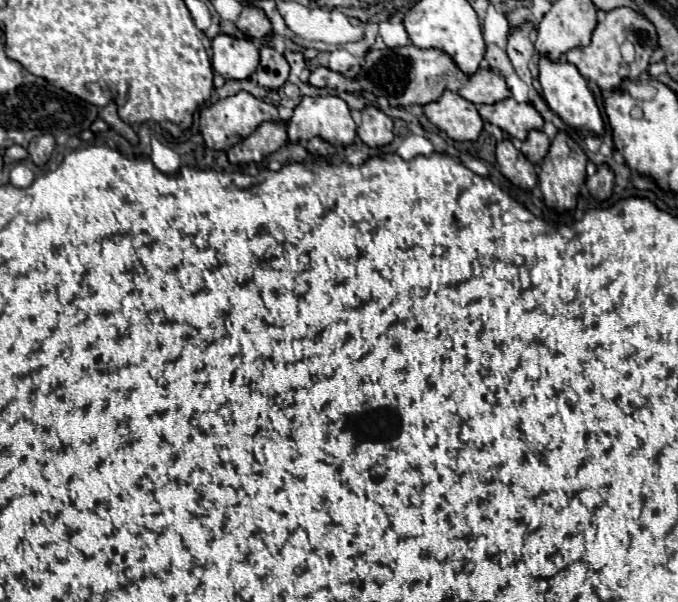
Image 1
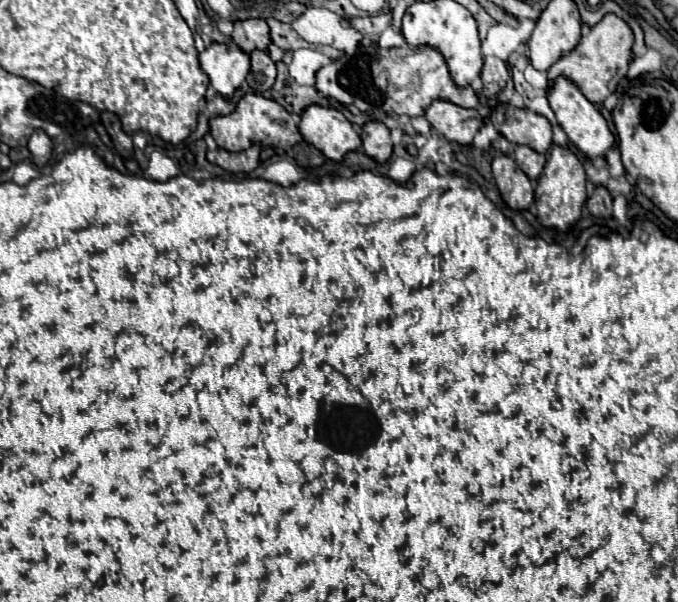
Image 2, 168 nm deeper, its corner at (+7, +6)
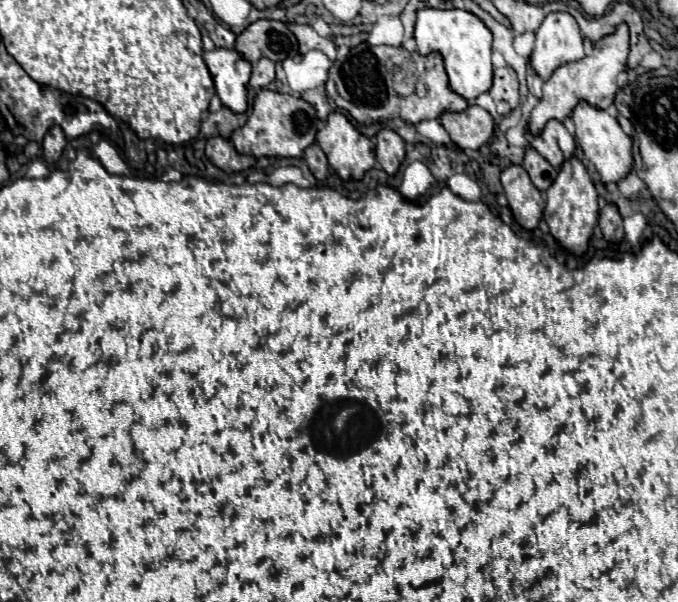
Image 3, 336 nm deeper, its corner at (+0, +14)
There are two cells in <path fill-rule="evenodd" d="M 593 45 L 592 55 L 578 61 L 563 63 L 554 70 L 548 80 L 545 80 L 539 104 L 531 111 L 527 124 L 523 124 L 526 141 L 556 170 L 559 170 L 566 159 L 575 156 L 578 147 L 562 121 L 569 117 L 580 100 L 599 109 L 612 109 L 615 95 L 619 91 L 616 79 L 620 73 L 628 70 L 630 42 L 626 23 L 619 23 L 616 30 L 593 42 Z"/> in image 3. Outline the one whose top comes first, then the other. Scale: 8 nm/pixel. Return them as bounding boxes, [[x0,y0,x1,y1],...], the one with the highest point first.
[[527,23,630,134],[523,119,577,170]]

